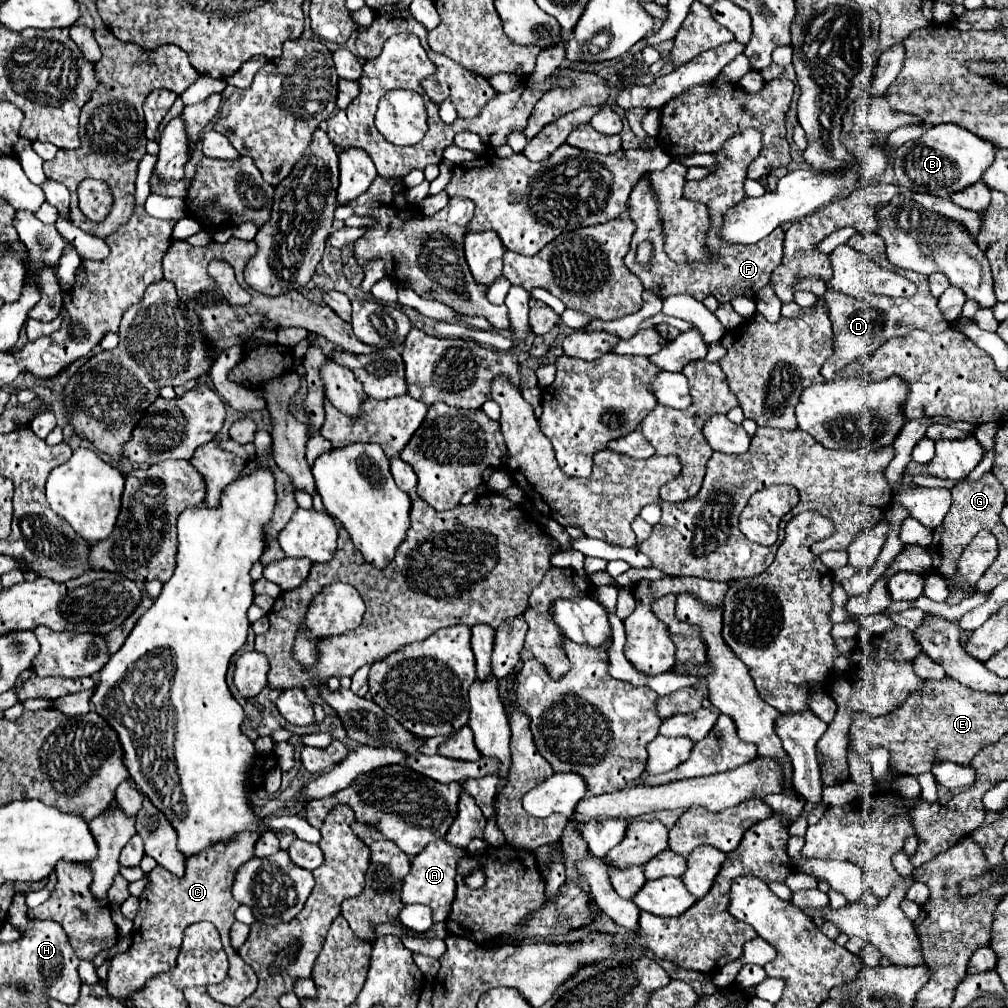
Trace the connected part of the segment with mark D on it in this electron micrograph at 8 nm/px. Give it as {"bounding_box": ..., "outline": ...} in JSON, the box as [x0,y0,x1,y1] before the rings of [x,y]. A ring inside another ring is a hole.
{"bounding_box":[822,272,948,382],"outline":[[[910,272],[910,280],[916,284],[918,292],[912,298],[890,298],[890,296],[870,296],[870,298],[848,298],[846,294],[840,294],[836,290],[826,290],[824,300],[830,312],[830,322],[834,330],[834,354],[826,360],[822,366],[824,380],[832,382],[836,374],[848,366],[854,360],[866,358],[874,354],[888,338],[904,336],[914,328],[924,328],[926,332],[942,332],[948,328],[948,322],[944,322],[938,300],[932,298],[928,276]]]}

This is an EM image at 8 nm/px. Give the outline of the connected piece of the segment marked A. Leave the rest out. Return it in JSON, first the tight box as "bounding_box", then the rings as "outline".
{"bounding_box":[402,838,466,922],"outline":[[[444,838],[430,842],[430,846],[426,846],[412,860],[410,872],[404,878],[402,900],[406,904],[408,902],[420,902],[420,904],[430,906],[434,910],[434,922],[446,920],[448,910],[450,910],[450,902],[456,898],[456,870],[458,870],[458,862],[460,862],[460,858],[464,858],[464,854],[466,854],[466,850],[448,844]]]}

